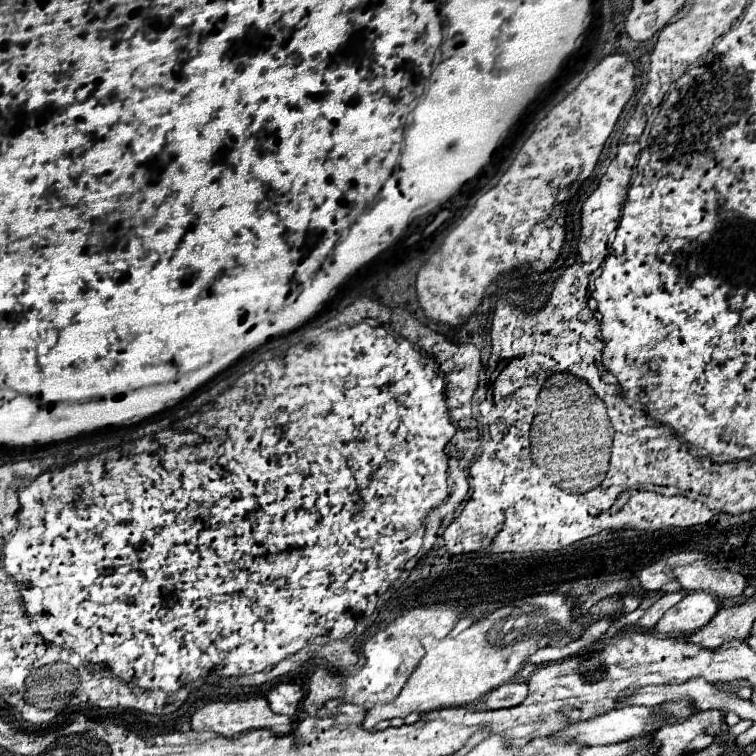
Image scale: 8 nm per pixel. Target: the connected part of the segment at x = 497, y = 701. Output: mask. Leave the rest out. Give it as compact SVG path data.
M514 680L492 690L488 694L486 704L488 708L510 708L510 706L520 704L526 696L528 696L528 684L522 680Z

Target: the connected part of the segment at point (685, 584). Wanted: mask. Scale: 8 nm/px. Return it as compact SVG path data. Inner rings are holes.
M694 562L680 568L668 568L668 572L674 572L678 576L678 582L682 584L682 590L704 590L718 598L734 598L744 592L748 586L746 576L732 572L732 570L714 570L706 562Z

